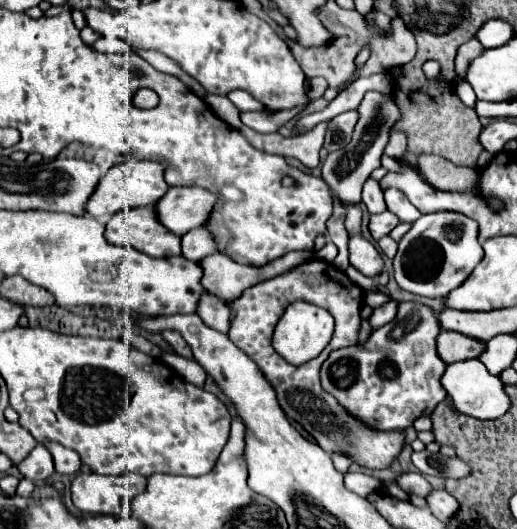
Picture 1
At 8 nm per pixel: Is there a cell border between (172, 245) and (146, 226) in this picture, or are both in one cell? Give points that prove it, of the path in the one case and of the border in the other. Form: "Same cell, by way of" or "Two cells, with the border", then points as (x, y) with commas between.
Same cell, by way of (154, 228)

